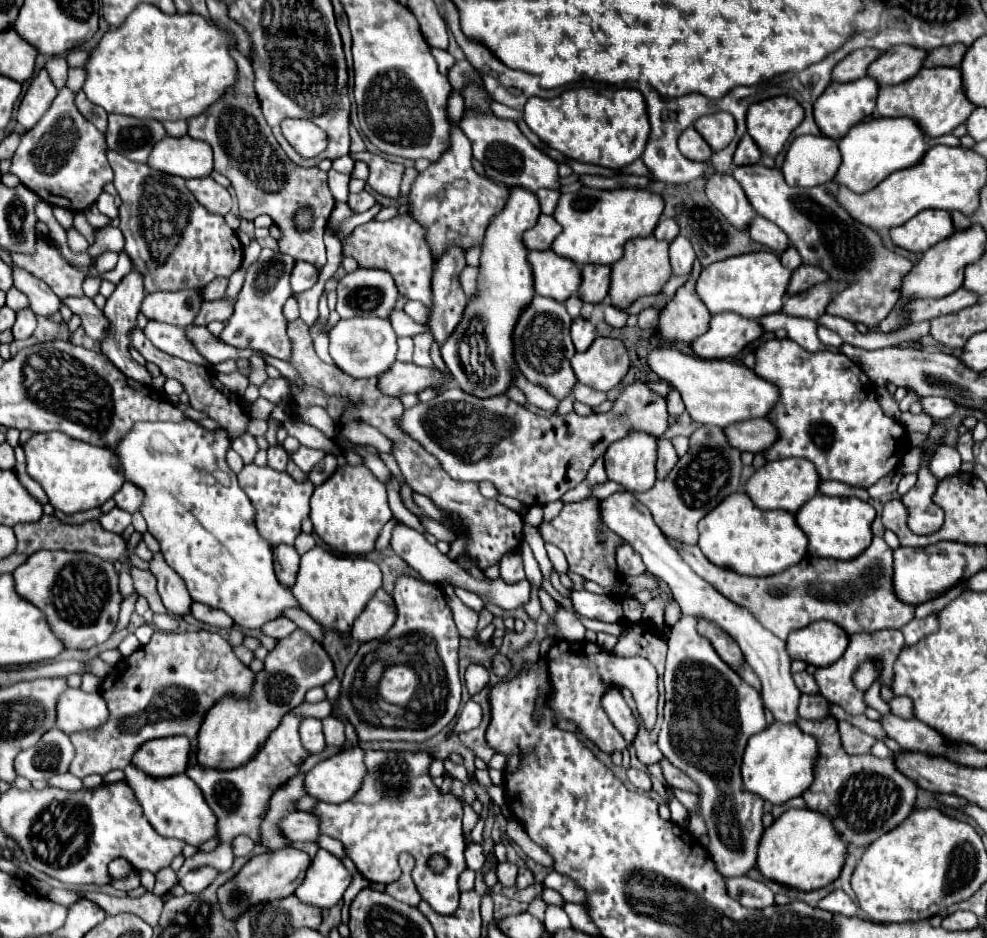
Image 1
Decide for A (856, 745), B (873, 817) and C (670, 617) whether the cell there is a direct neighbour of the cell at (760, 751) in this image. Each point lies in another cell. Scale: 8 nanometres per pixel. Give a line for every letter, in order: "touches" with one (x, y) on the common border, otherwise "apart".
A: apart
B: touches (815, 760)
C: apart

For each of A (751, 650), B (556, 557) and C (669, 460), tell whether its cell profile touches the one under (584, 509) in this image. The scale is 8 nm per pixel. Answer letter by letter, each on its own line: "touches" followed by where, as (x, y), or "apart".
A: touches (615, 533)
B: touches (562, 552)
C: apart

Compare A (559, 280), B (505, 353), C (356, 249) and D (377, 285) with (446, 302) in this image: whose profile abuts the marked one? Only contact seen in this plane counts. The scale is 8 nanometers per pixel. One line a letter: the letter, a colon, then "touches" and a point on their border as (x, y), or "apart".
A: apart
B: touches (458, 322)
C: touches (430, 286)
D: apart

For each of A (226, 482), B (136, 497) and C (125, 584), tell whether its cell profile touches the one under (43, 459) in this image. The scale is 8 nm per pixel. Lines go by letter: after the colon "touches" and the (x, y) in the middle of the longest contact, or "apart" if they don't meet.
A: touches (114, 465)
B: touches (119, 489)
C: apart

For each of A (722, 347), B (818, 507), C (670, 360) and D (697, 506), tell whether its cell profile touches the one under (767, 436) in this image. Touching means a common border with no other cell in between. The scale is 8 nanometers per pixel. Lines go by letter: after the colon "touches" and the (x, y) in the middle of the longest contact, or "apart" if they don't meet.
A: apart
B: apart
C: touches (744, 420)
D: touches (729, 442)

